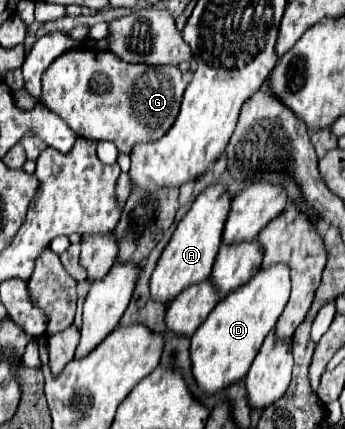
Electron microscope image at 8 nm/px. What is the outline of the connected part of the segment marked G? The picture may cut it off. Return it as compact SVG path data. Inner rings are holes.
M70 49L44 71L40 101L60 115L76 135L108 139L118 151L130 153L136 143L160 139L170 129L190 79L190 71L182 73L172 65L122 63L110 51Z

